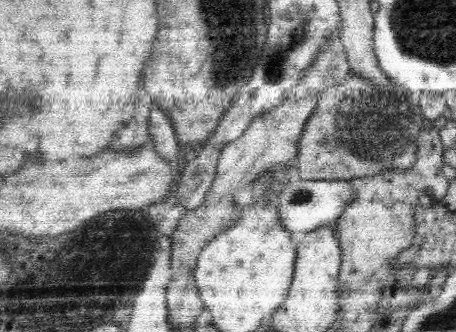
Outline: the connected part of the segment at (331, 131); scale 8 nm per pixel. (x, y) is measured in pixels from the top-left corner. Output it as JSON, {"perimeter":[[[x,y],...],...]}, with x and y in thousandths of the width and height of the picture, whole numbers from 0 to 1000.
{"perimeter":[[[763,220],[752,247],[706,265],[693,289],[691,325],[664,383],[647,518],[669,542],[765,545],[796,530],[827,530],[849,512],[897,512],[914,482],[914,410],[928,392],[932,361],[914,310],[897,307],[906,283],[866,253],[818,256],[787,220]]]}

